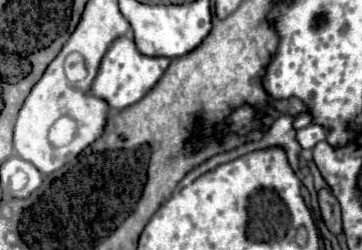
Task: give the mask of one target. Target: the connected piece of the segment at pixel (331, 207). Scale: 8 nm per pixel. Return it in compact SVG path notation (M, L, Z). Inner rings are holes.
M323 188L319 190L319 208L323 214L323 222L327 224L329 232L339 234L342 232L341 210L339 210L339 202L335 200L335 196Z

